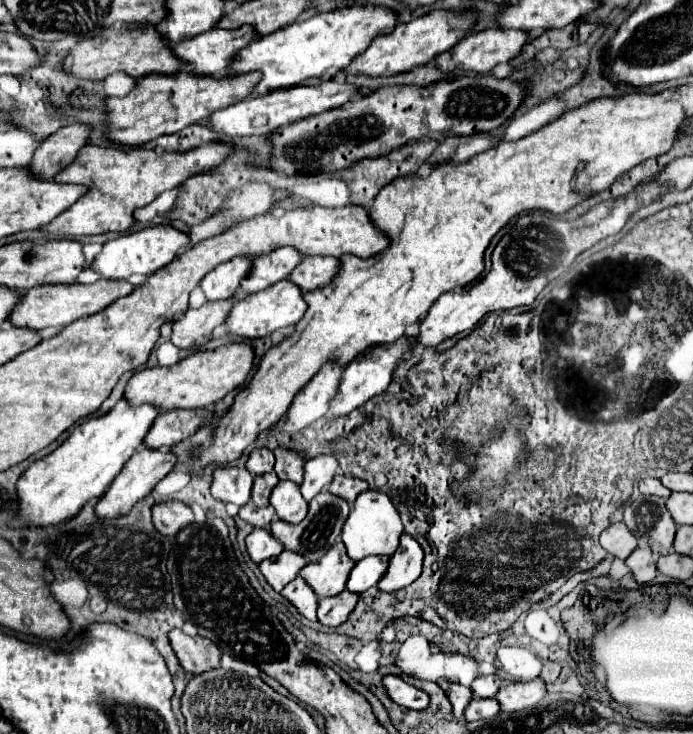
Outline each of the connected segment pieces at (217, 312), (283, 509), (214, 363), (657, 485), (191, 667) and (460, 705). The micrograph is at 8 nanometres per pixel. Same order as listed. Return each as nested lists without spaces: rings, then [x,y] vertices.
[[[236,297],[226,299],[224,303],[204,303],[200,309],[188,309],[184,315],[180,315],[180,319],[176,319],[172,323],[172,343],[178,349],[200,349],[204,343],[208,343],[212,339],[214,327],[224,323],[224,315],[228,315],[234,301],[236,301]]]
[[[280,481],[274,487],[270,495],[270,505],[276,509],[276,517],[286,523],[300,523],[308,511],[308,503],[300,495],[300,487],[288,481]]]
[[[228,343],[216,351],[196,351],[172,367],[154,367],[138,371],[130,377],[124,389],[124,399],[132,405],[154,405],[162,411],[200,409],[220,401],[226,393],[242,385],[252,369],[252,347],[246,343]]]
[[[644,477],[638,483],[638,489],[640,489],[642,495],[656,495],[656,497],[662,497],[662,499],[668,499],[668,495],[672,493],[666,487],[662,487],[660,479],[654,479],[654,477]]]
[[[172,629],[168,633],[168,639],[184,671],[192,675],[200,675],[212,671],[214,667],[220,667],[220,649],[212,645],[210,639],[188,637],[180,629]]]
[[[442,679],[438,683],[444,689],[446,697],[450,699],[452,709],[464,709],[466,703],[472,699],[470,687],[464,687],[464,685],[458,685],[458,683],[448,683],[448,681],[442,681]]]

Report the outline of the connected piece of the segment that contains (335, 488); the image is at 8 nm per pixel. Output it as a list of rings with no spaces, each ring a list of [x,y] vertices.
[[[338,473],[334,477],[334,481],[330,483],[328,491],[332,491],[332,495],[336,497],[342,497],[346,499],[348,503],[354,503],[354,499],[368,489],[368,483],[362,481],[362,479],[356,479],[356,477],[350,477],[350,475],[344,475],[344,473]]]

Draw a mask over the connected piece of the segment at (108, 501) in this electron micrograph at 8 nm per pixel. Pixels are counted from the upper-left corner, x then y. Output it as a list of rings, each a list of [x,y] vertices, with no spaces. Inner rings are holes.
[[[140,447],[140,451],[136,451],[136,455],[132,455],[132,459],[128,459],[128,463],[122,467],[120,475],[112,481],[112,487],[108,487],[108,491],[100,497],[98,505],[96,505],[96,517],[98,519],[118,519],[130,513],[132,505],[136,505],[140,499],[144,499],[158,481],[162,481],[174,467],[176,457],[170,451],[152,451],[146,447]]]

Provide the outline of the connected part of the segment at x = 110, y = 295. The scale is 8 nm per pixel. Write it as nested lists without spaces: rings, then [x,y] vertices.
[[[100,279],[92,285],[46,285],[46,287],[32,287],[28,291],[22,291],[16,307],[12,309],[8,321],[12,327],[20,329],[32,329],[32,331],[44,331],[48,327],[66,327],[74,323],[76,319],[90,317],[96,311],[102,311],[108,307],[108,303],[128,295],[132,291],[130,283],[116,283]]]

